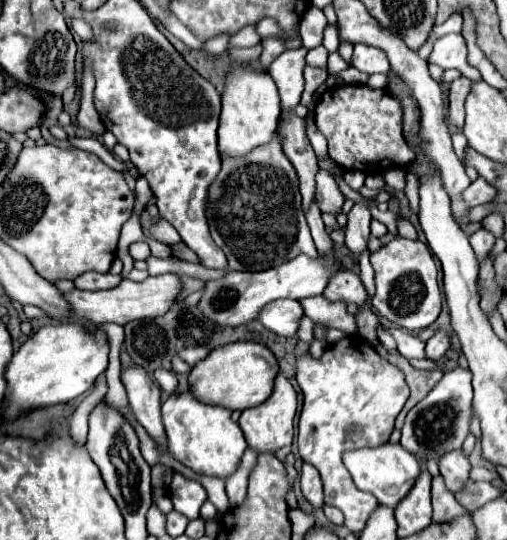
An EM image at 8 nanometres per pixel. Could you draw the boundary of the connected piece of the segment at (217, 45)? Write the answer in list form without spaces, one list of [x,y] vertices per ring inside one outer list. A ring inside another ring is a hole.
[[[221,33],[221,35],[217,35],[217,37],[213,37],[213,39],[209,39],[207,43],[205,43],[205,49],[209,51],[209,53],[213,53],[213,55],[219,55],[219,53],[225,53],[227,51],[227,45],[229,45],[229,33]]]

